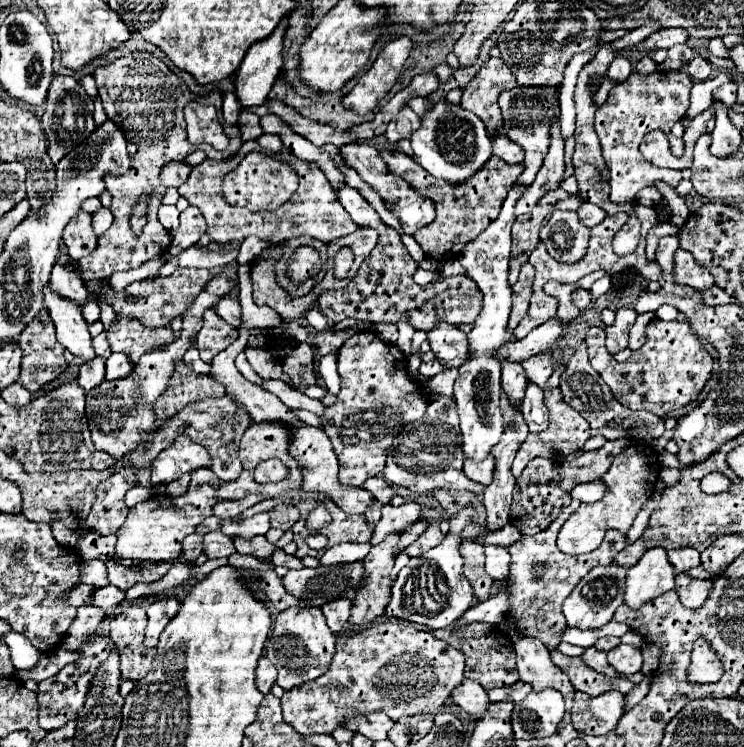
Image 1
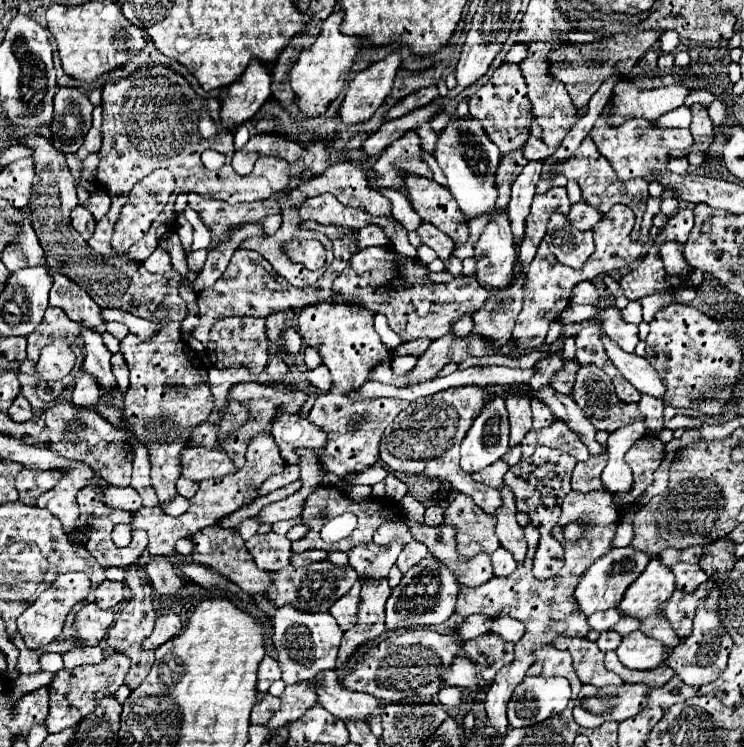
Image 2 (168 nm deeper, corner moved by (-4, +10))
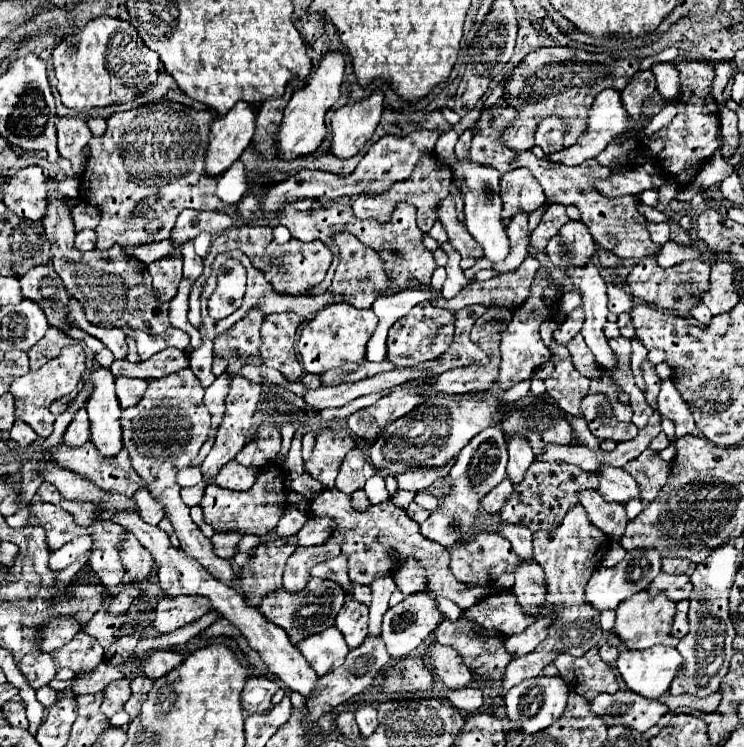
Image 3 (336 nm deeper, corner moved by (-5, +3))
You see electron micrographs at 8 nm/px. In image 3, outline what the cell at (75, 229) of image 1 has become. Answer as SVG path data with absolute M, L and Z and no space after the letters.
M83 229L77 233L75 237L75 245L79 251L89 251L95 249L95 241L97 241L97 233L93 229Z

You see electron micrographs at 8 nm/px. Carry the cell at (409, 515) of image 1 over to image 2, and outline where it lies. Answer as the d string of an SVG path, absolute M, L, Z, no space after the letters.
M394 520L384 522L384 524L376 530L376 534L374 534L374 544L378 544L378 546L388 546L390 542L408 544L410 540L412 540L410 528L408 528L404 522L394 522Z

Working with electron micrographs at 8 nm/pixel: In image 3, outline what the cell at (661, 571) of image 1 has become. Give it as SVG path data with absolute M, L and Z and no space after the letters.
M639 591L631 599L625 599L625 603L619 603L617 607L617 621L615 621L615 633L623 639L625 647L629 649L649 649L653 645L677 645L679 639L671 635L671 625L675 617L675 601L667 599L667 595L655 595L649 599L647 591Z

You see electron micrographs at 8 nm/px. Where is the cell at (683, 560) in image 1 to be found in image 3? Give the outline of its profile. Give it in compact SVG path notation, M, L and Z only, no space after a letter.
M663 559L663 571L671 573L671 575L679 575L679 573L687 573L691 575L695 571L695 563L689 559Z

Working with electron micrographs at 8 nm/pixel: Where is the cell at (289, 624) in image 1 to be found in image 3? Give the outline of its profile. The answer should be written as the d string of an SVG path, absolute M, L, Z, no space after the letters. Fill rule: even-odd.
M327 627L321 633L305 637L303 641L297 643L297 649L305 655L307 663L317 671L319 677L337 669L349 651L349 647L337 627ZM309 647L313 647L313 649L309 651ZM317 647L321 647L321 649L317 649Z

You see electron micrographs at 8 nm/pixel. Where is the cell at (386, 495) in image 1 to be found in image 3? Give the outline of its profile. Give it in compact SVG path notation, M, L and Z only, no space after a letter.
M397 491L397 493L393 493L391 495L391 503L395 505L395 507L401 507L401 509L407 509L409 507L409 503L413 501L413 497L415 497L415 493L411 493L411 491Z

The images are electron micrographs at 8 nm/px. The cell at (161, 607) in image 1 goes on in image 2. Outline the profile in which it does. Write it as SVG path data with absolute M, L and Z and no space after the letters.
M170 612L170 614L162 614L156 620L156 626L152 630L152 634L144 640L142 648L144 650L156 650L160 644L168 642L172 636L176 636L176 632L182 632L182 622L180 616Z

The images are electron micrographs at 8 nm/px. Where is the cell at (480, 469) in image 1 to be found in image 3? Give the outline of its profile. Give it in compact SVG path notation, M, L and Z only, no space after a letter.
M503 479L497 487L493 487L483 499L481 499L481 507L487 513L499 513L501 507L505 505L505 499L509 497L509 493L513 491L513 483L509 479Z

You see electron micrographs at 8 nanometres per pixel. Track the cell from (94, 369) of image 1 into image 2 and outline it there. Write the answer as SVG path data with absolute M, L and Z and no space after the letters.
M84 374L74 390L72 390L72 404L78 408L78 410L94 410L96 404L98 404L98 398L100 398L100 388L98 384L94 384L94 378Z

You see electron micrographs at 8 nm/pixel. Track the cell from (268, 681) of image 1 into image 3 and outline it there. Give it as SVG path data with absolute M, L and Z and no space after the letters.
M251 677L241 693L241 705L249 713L263 713L271 707L271 697L279 689L275 679L269 677Z

